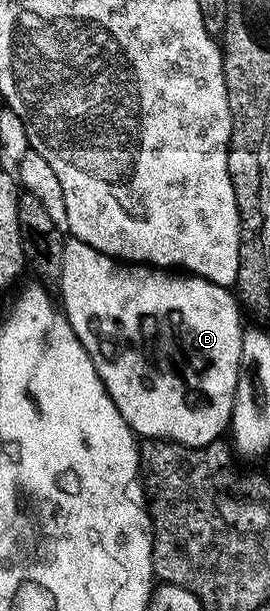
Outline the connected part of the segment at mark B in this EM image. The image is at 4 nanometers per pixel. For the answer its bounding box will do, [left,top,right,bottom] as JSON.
[60,237,244,446]

